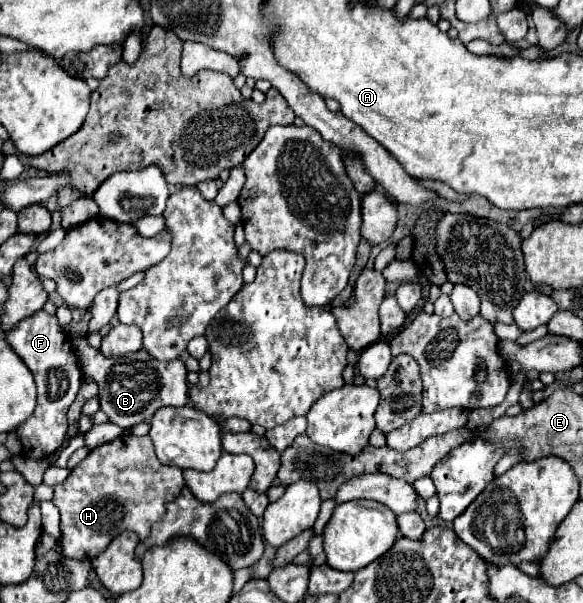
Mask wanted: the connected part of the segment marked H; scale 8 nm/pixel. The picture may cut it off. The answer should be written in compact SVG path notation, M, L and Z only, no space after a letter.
M123 433L103 443L69 473L65 483L55 485L53 503L61 511L61 553L67 559L93 559L121 531L135 531L147 539L151 525L163 517L165 505L185 487L183 471L159 463L149 437Z

